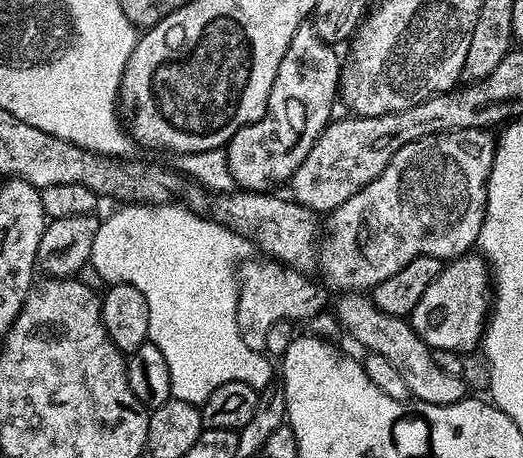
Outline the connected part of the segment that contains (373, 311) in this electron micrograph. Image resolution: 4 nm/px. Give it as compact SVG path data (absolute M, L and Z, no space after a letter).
M345 292L338 298L341 299L337 302L335 317L340 329L344 333L346 330L362 346L362 351L384 356L399 371L399 376L403 376L410 395L416 401L446 406L460 402L466 397L466 379L459 374L443 372L443 368L435 364L429 345L413 331L413 327L405 318L383 312L365 292Z

